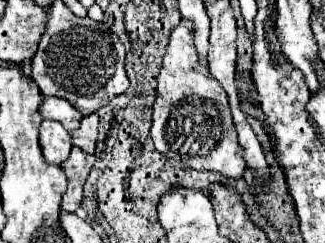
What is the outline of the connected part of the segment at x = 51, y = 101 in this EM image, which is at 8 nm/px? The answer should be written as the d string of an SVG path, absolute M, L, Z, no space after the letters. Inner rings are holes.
M45 98L45 102L39 108L39 114L43 118L51 118L61 122L69 132L79 128L79 122L83 118L81 112L77 112L77 108L73 108L67 100L63 98Z

